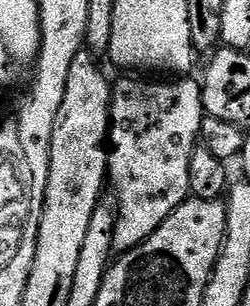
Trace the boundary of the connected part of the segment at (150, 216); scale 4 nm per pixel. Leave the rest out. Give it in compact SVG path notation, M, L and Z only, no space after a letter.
M126 75L123 81L115 80L110 91L110 135L108 138L108 185L114 188L116 202L113 248L118 251L134 249L148 239L191 196L188 167L192 155L199 148L202 107L202 86L194 79L162 79L141 81L141 76Z

